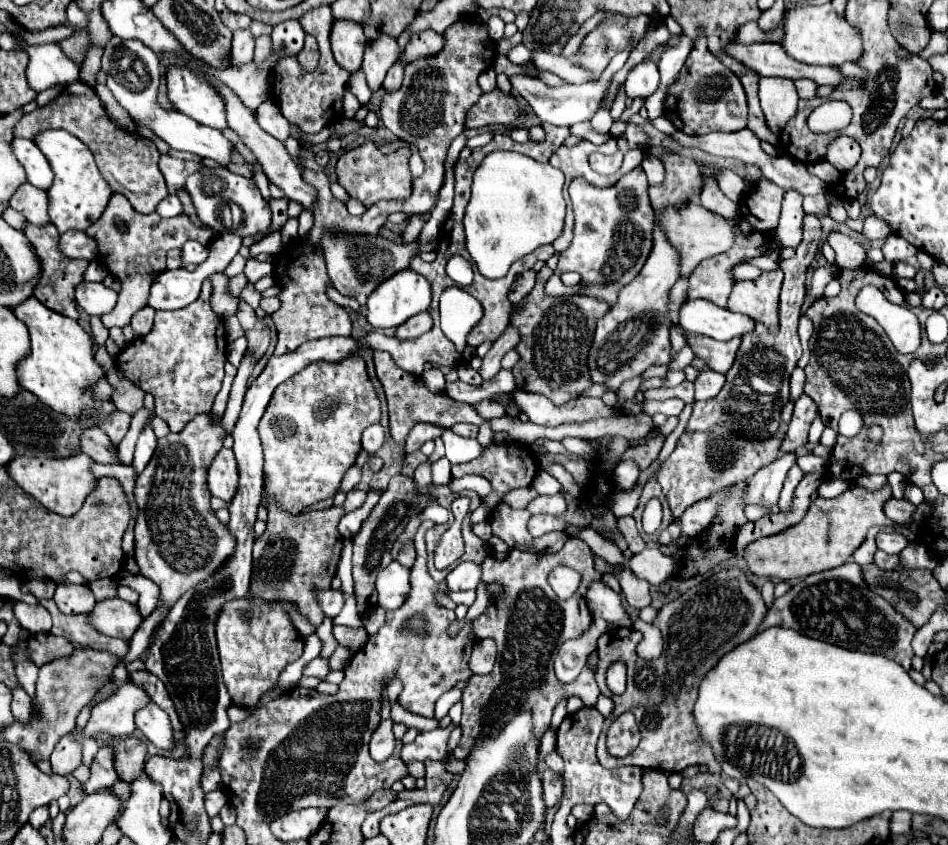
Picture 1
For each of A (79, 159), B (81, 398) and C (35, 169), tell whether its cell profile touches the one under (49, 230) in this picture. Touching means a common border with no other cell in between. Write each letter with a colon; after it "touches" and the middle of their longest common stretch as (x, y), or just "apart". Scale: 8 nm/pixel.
A: touches (55, 227)
B: touches (52, 309)
C: apart

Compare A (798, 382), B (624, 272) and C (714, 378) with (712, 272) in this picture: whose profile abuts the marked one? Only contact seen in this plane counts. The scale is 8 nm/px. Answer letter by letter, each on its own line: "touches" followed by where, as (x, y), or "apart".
A: apart
B: apart
C: apart

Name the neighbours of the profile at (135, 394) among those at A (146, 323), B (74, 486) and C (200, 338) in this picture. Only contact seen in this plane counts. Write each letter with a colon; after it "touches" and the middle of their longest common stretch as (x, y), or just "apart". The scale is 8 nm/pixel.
A: apart
B: apart
C: touches (128, 380)

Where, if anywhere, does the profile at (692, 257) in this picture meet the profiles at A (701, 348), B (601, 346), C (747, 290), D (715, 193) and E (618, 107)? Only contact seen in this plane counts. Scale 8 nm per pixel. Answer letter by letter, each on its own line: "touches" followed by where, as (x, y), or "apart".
A: apart
B: touches (672, 244)
C: apart
D: touches (712, 210)
E: apart

